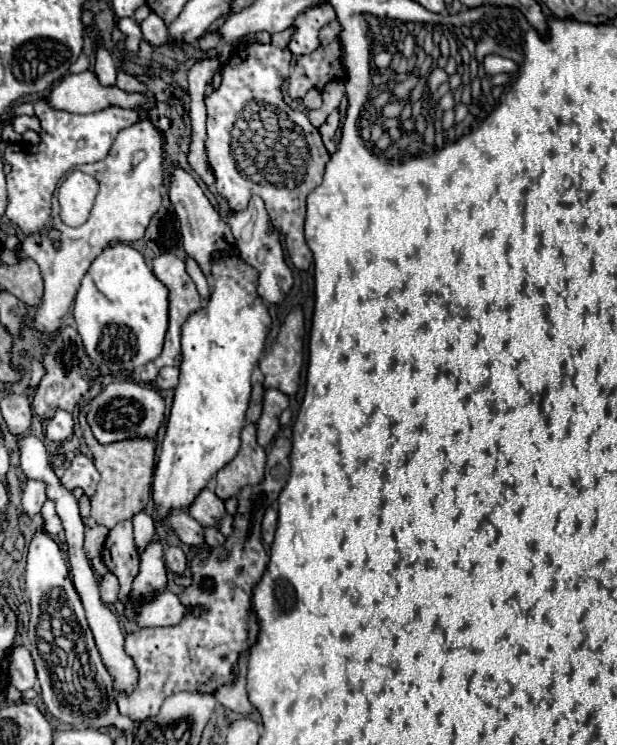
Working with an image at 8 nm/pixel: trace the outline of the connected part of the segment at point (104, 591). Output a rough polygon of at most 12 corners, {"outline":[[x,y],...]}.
{"outline":[[113,573],[101,577],[103,603],[115,603],[119,581]]}

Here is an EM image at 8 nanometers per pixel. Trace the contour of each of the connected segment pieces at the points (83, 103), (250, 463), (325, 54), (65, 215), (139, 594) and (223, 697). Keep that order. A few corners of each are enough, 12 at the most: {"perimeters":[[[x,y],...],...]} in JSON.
{"perimeters":[[[93,71],[63,77],[49,97],[55,109],[91,113],[107,105],[145,109],[139,97],[103,87]],[[255,425],[241,431],[241,449],[215,477],[221,501],[257,485],[265,471],[265,449]],[[339,23],[321,29],[321,47],[297,59],[293,99],[343,77]],[[85,173],[59,187],[61,219],[77,227],[87,221],[97,183]],[[163,541],[139,555],[129,601],[147,603],[167,587]],[[247,653],[239,659],[231,685],[215,691],[215,699],[241,715],[255,715],[247,699]]]}

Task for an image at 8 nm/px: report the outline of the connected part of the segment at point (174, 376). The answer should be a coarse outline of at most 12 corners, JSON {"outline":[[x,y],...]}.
{"outline":[[163,367],[157,377],[161,389],[177,387],[179,367]]}

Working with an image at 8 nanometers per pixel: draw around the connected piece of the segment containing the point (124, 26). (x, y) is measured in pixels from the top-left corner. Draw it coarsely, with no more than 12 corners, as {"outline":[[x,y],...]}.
{"outline":[[119,19],[117,27],[127,37],[127,49],[137,51],[141,41],[139,23]]}

